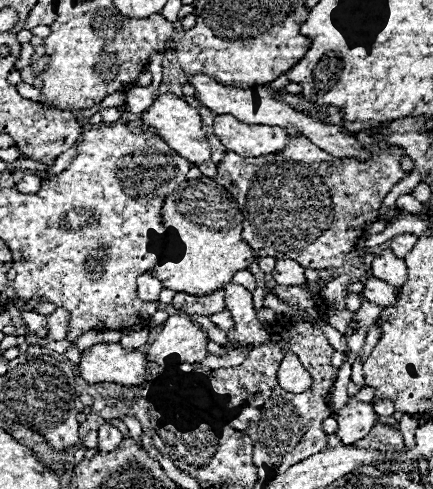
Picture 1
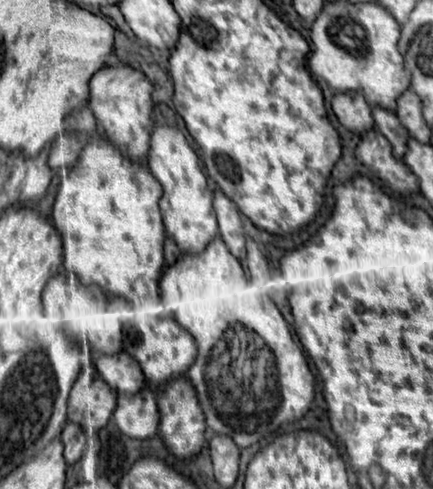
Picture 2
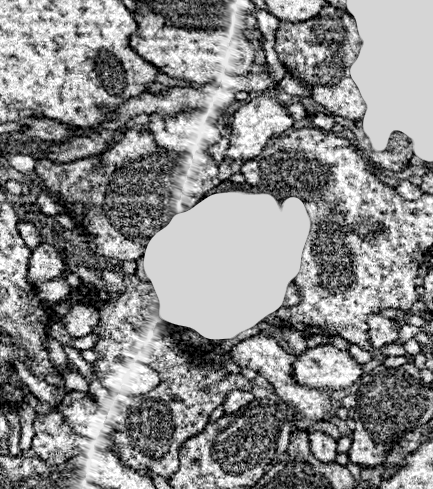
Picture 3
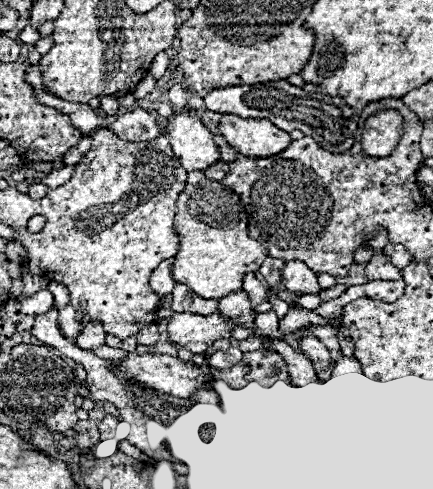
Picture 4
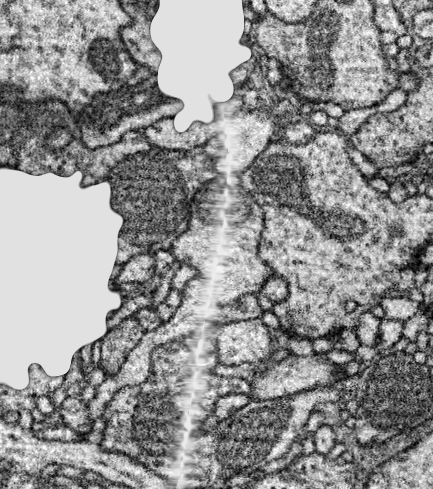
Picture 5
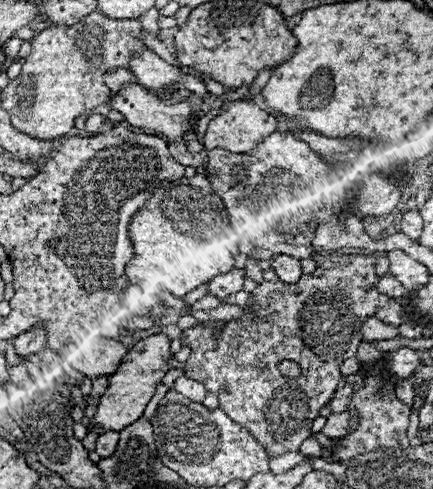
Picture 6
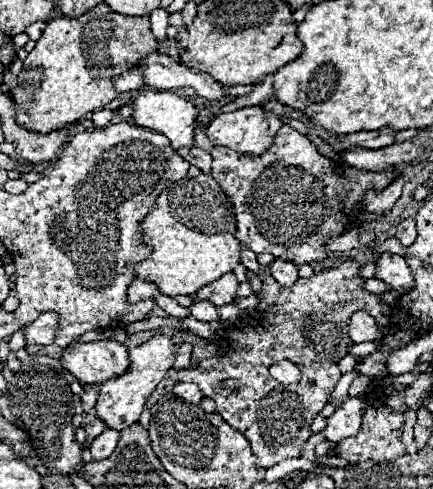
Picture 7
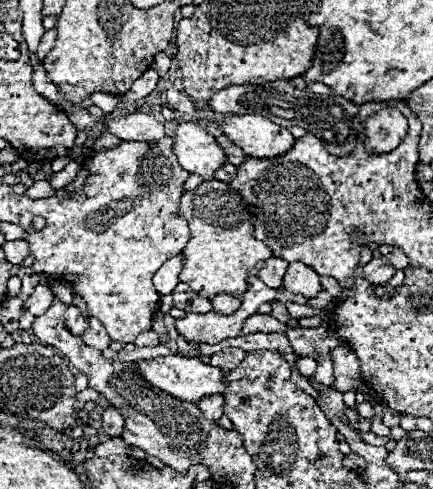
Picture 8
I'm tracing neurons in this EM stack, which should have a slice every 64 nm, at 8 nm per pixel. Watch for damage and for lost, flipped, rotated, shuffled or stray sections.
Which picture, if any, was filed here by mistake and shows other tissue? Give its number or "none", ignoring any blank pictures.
2

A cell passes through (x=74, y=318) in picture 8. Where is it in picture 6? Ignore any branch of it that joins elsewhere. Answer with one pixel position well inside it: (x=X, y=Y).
(x=29, y=343)

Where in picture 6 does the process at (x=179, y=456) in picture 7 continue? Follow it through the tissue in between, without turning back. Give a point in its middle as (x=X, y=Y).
(x=200, y=443)

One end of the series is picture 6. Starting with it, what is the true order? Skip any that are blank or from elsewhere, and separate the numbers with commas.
6, 7, 3, 1, 5, 4, 8

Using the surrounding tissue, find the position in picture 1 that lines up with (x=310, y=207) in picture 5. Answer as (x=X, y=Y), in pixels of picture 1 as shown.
(x=122, y=201)

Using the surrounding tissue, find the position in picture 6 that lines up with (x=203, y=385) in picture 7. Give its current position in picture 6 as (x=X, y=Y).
(x=207, y=383)

